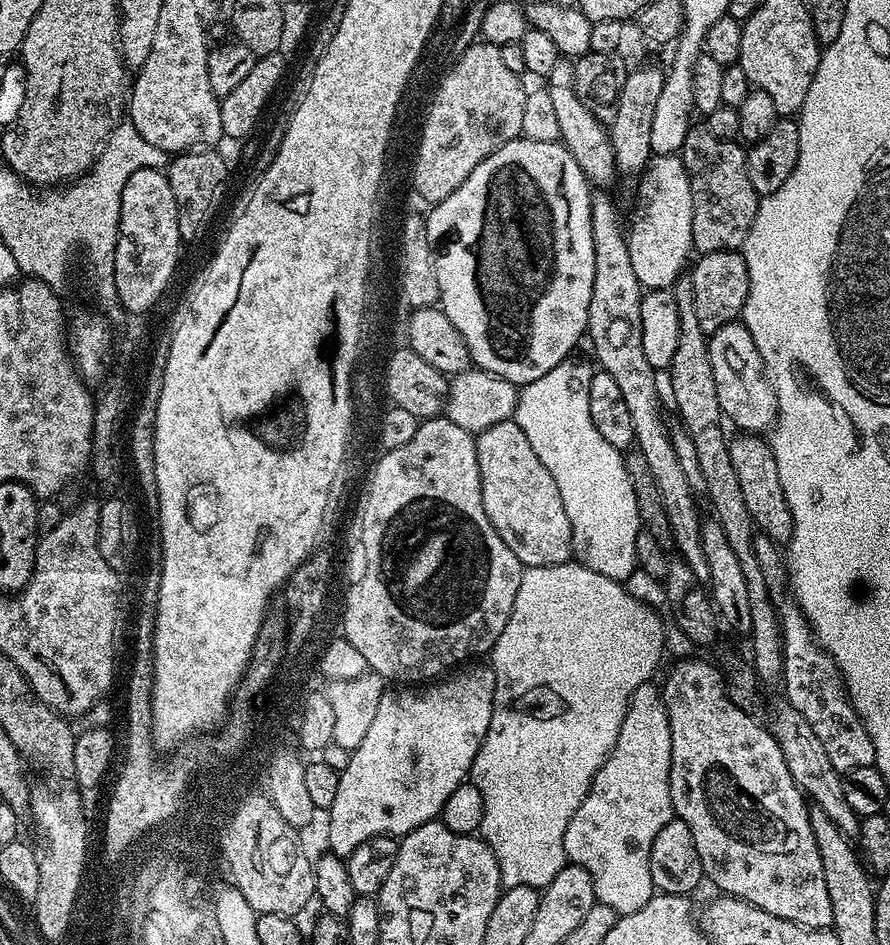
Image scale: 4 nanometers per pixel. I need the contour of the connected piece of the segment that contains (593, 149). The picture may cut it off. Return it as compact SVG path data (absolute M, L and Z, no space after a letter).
M562 58L554 64L554 70L546 78L546 87L554 105L554 111L560 123L560 140L568 153L578 162L585 176L597 189L604 190L618 173L614 162L614 150L608 140L608 128L599 120L585 118L586 113L578 94L574 90L574 63L571 59Z

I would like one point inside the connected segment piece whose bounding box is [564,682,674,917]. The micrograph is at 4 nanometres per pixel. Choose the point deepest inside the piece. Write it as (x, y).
(610, 836)

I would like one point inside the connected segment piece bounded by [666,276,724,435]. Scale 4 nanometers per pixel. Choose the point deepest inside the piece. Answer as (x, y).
(693, 386)

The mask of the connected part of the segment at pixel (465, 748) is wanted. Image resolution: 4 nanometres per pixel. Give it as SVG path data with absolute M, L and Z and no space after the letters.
M484 662L473 663L476 664L473 668L461 667L459 670L453 671L447 678L440 678L435 682L425 683L423 686L400 686L395 689L397 692L385 691L384 696L378 702L378 714L374 714L374 722L370 722L370 730L366 730L366 738L362 738L359 746L351 749L350 766L346 766L346 770L339 772L338 794L334 797L334 806L327 809L326 812L326 816L328 816L328 844L332 847L329 848L331 855L346 858L359 844L370 838L375 836L402 838L407 832L413 832L418 826L437 819L446 798L450 798L450 794L454 794L454 790L458 790L458 786L469 779L472 763L486 738L486 730L490 726L490 718L494 710L494 690L496 689L494 670L487 663L480 663Z

